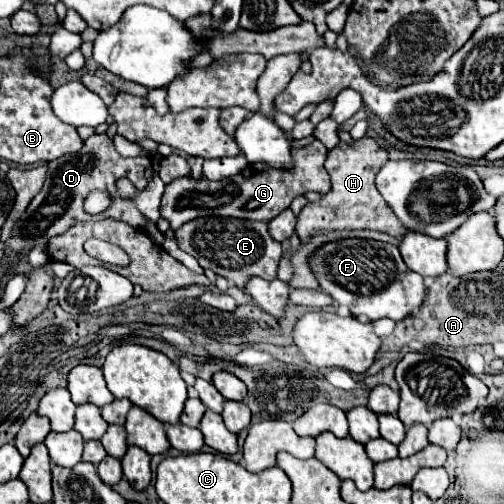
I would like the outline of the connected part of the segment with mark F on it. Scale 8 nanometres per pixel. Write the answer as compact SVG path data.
M360 238L326 242L310 254L308 264L322 292L330 294L336 304L348 306L352 316L368 322L380 318L392 318L398 322L424 302L426 288L422 276L408 270L398 248L388 242L368 242Z

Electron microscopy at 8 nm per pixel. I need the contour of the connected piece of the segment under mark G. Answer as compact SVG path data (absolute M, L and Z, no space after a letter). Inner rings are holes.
M314 140L304 148L292 148L292 168L272 168L270 164L266 164L264 170L246 168L240 174L222 180L208 180L206 176L198 180L192 176L180 176L166 184L160 204L160 216L170 220L170 226L174 230L180 228L184 222L200 216L234 216L268 222L270 218L274 218L274 214L278 214L278 210L288 208L292 198L296 198L298 194L306 194L310 190L326 194L330 190L330 178L324 168L326 152L326 146L320 140Z

